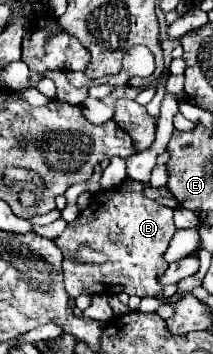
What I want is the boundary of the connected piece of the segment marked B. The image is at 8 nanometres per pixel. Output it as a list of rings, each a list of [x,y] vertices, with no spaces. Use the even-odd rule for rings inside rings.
[[[131,178],[122,182],[121,188],[107,192],[99,192],[92,197],[91,204],[71,222],[65,232],[55,240],[55,244],[63,252],[63,274],[65,274],[65,290],[69,298],[77,298],[79,294],[135,294],[139,298],[157,296],[161,292],[161,284],[157,284],[157,276],[165,272],[167,262],[163,260],[163,252],[169,246],[169,240],[175,234],[173,210],[155,204],[145,198],[143,186]],[[125,232],[125,250],[111,250],[111,236]],[[81,246],[89,246],[97,252],[107,254],[107,262],[103,264],[85,264],[77,262],[75,252]]]

